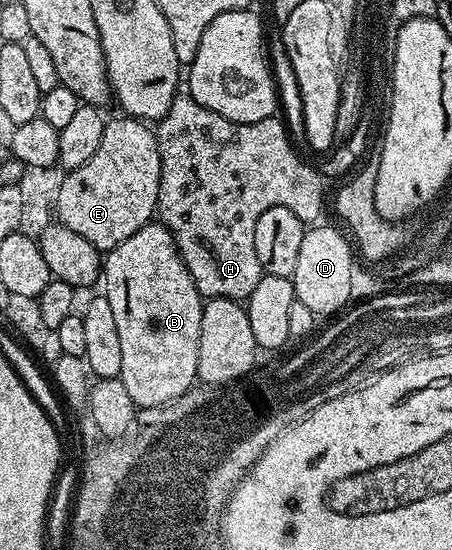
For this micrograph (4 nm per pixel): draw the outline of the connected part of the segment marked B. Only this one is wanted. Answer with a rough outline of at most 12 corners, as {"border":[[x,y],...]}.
{"border":[[172,234],[103,256],[138,409],[198,383],[203,297]]}

